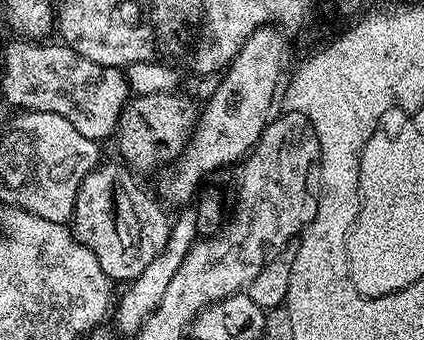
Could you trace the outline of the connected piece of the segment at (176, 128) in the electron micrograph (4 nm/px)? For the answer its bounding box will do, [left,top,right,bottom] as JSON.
[114,91,198,174]

